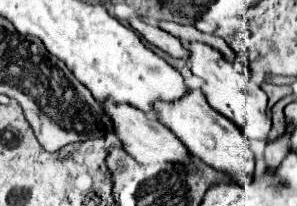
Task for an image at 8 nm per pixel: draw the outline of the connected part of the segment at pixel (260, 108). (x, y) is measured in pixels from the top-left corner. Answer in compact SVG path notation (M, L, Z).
M190 43L188 45L190 51L190 69L194 75L198 75L202 79L202 93L206 95L208 103L222 113L224 117L228 117L230 121L234 121L236 125L240 125L242 133L248 139L268 139L270 137L270 129L272 129L272 119L268 115L268 97L262 91L262 87L250 77L250 73L244 71L236 71L234 65L230 61L226 61L216 49L202 45L202 43Z

